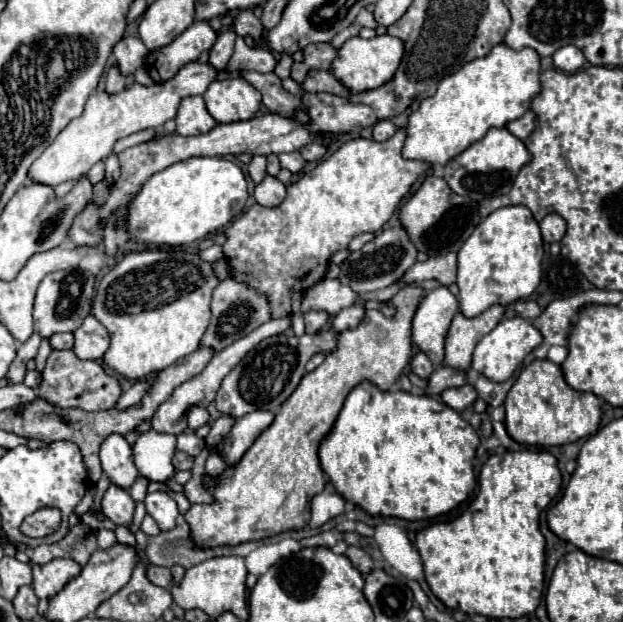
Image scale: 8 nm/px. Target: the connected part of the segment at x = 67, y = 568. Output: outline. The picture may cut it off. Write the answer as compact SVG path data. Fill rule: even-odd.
M56 558L44 566L32 564L34 570L34 594L40 600L50 600L54 598L74 576L78 576L78 572L82 570L80 564L76 564L70 558Z

